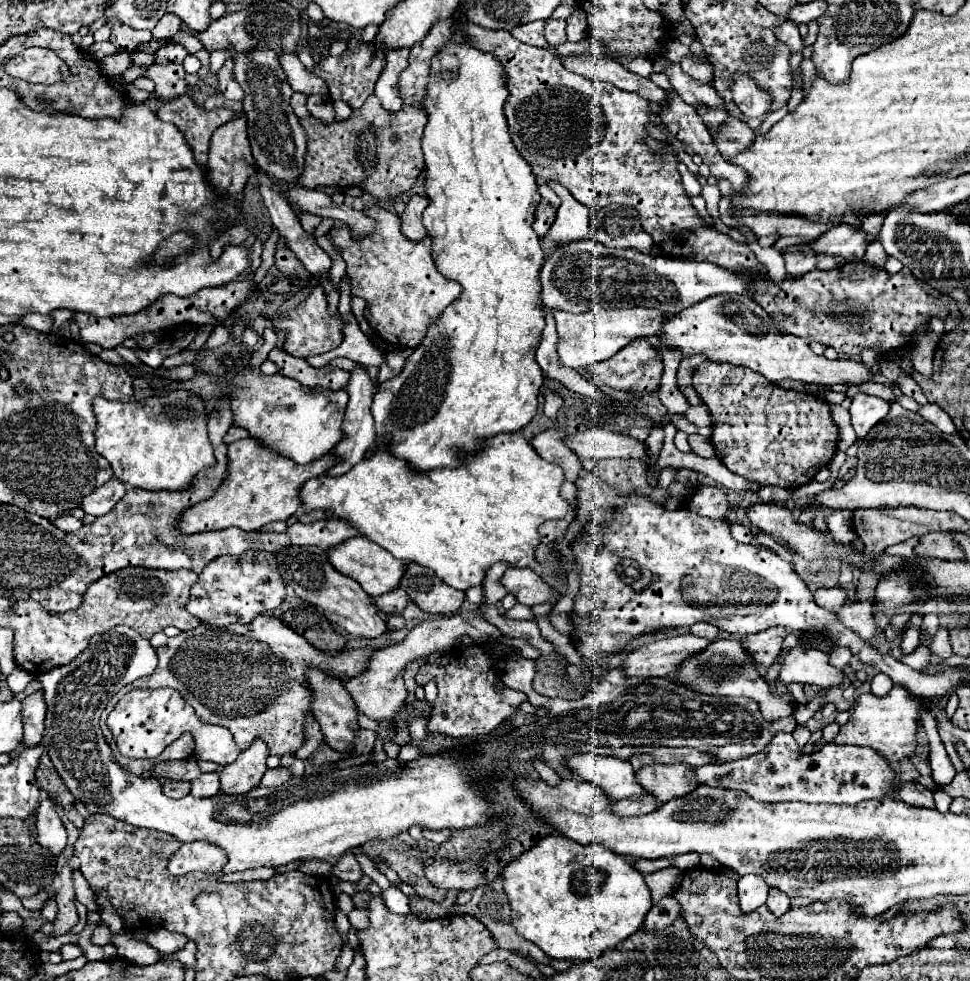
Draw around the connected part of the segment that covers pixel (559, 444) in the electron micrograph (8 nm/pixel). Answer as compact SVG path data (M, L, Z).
M549 429L549 431L543 431L537 437L533 437L531 445L541 459L559 465L563 469L563 475L567 481L575 481L579 477L581 463L579 463L579 457L565 447L563 437L565 437L563 431Z

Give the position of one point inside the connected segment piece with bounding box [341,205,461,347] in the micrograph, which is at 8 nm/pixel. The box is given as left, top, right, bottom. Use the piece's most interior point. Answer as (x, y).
(404, 292)

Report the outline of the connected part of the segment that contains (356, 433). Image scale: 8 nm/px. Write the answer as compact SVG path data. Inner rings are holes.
M357 365L351 373L349 373L349 383L347 383L347 393L349 393L349 405L345 409L345 419L343 419L343 433L347 435L337 447L335 447L335 455L339 459L343 459L341 463L333 465L327 473L329 475L343 475L345 471L351 469L351 463L357 465L359 459L363 459L365 451L375 443L375 429L373 429L373 417L371 417L371 401L373 401L373 395L375 395L375 389L377 389L377 383L369 377L367 369L363 365Z

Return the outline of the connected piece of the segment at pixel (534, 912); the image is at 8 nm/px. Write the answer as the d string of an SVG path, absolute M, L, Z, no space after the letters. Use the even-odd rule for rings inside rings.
M563 835L543 837L523 855L509 861L499 875L503 875L503 889L511 905L511 925L523 939L535 943L553 959L587 961L605 949L617 947L643 925L651 909L651 893L643 875L623 855L603 845L579 845Z

